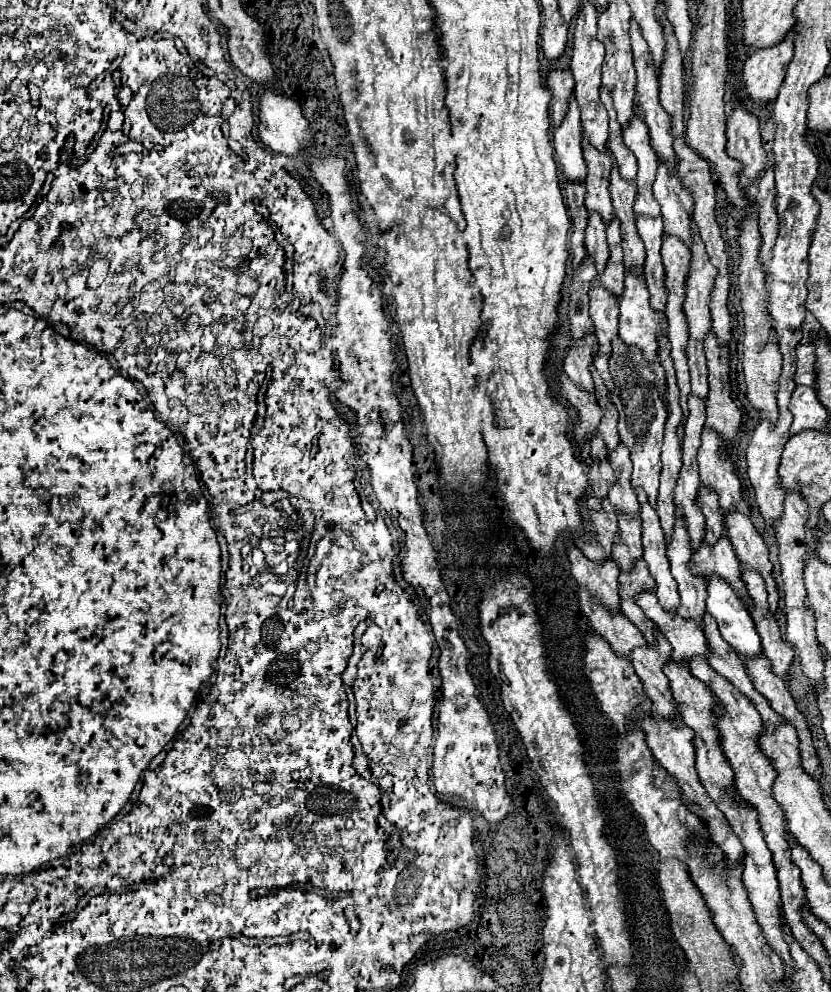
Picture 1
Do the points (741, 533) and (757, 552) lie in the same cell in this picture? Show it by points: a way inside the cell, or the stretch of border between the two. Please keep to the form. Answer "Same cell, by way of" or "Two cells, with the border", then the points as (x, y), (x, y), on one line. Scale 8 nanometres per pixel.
Same cell, by way of (747, 535)

